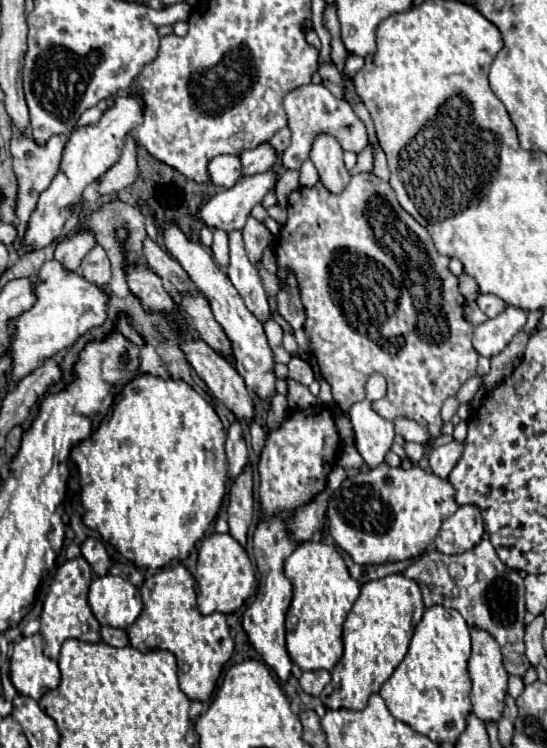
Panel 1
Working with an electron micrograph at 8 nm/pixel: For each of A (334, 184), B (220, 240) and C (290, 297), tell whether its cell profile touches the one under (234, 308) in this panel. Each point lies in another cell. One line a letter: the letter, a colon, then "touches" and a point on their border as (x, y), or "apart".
A: apart
B: touches (215, 261)
C: apart

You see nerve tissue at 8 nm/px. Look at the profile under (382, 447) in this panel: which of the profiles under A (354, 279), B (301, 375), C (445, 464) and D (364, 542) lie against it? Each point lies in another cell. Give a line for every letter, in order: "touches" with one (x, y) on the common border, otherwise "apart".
A: touches (380, 414)
B: apart
C: apart
D: touches (376, 465)

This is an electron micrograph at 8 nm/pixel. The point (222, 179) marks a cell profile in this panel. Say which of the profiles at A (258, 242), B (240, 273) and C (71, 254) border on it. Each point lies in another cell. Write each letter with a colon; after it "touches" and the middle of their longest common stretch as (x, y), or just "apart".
A: apart
B: apart
C: apart

